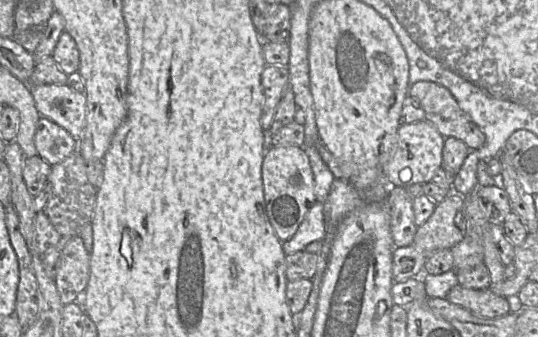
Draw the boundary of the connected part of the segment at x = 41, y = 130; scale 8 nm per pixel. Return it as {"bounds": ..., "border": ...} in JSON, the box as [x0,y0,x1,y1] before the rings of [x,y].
{"bounds":[35,116,78,166],"border":[[[41,116],[35,133],[37,155],[51,166],[62,162],[74,151],[78,151],[78,140],[65,128]]]}

